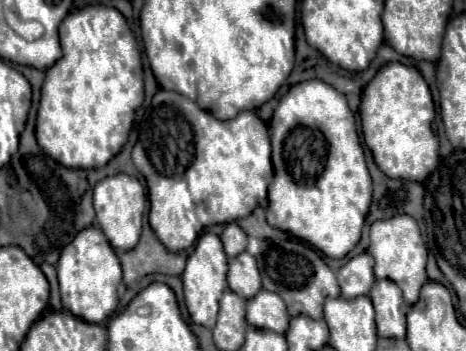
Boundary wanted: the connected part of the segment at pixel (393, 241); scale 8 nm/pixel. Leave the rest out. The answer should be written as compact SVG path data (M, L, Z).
M397 215L393 219L375 221L371 225L371 245L369 253L375 257L375 277L377 279L391 279L403 291L403 299L407 305L417 303L419 291L427 281L425 265L427 265L427 247L421 239L419 225L409 215Z

